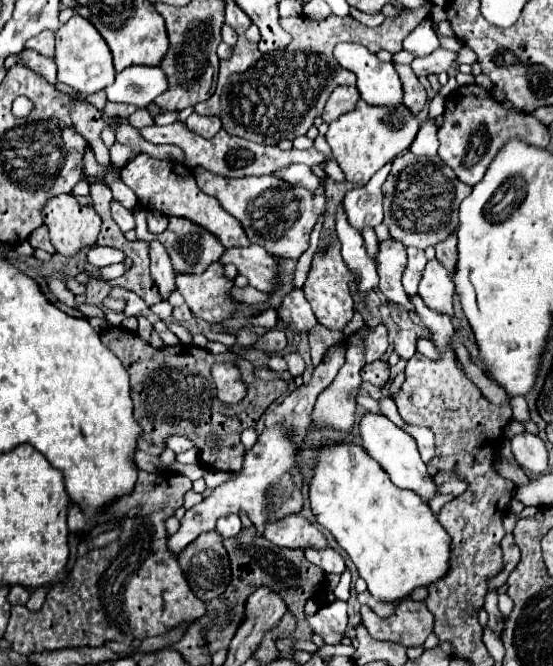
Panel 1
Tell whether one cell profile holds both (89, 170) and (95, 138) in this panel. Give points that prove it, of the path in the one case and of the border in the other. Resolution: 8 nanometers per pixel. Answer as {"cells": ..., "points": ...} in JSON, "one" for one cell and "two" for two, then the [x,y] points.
{"cells":"two","points":[[90,146],[92,147],[93,153],[95,154],[98,163],[111,167]]}

